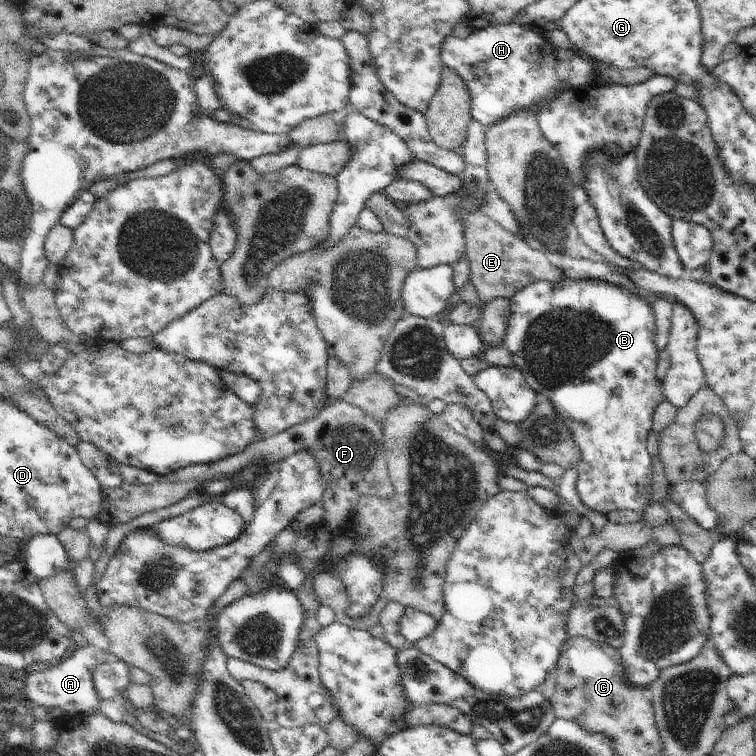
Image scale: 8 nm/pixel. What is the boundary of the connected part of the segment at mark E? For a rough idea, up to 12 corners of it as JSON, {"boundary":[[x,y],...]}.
{"boundary":[[483,210],[460,220],[484,306],[560,268]]}

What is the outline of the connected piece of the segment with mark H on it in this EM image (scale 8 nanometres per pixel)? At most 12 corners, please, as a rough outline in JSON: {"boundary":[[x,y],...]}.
{"boundary":[[512,23],[448,36],[463,78],[486,127],[560,96],[554,50]]}

